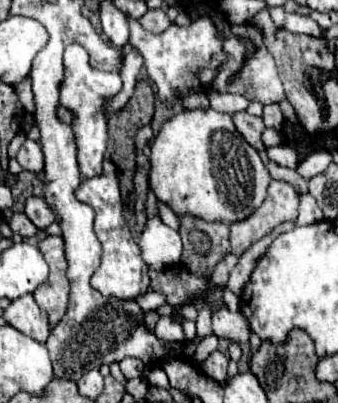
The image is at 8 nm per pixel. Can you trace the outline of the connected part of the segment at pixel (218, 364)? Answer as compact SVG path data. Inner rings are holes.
M214 351L206 361L200 363L200 369L206 377L218 381L220 385L226 385L228 381L228 357L224 357L220 351Z

